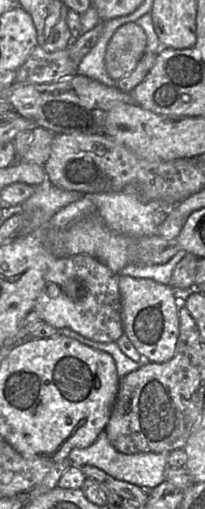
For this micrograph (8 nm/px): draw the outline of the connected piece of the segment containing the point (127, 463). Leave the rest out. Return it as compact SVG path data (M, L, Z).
M102 431L95 442L87 448L75 448L68 455L72 466L82 467L89 465L96 467L113 478L125 481L146 490L151 490L165 481L165 472L168 468L168 453L138 453L123 454L117 451L110 443L106 431Z

